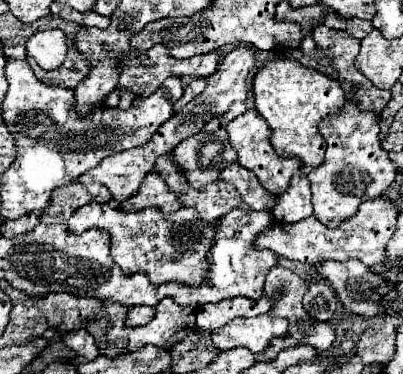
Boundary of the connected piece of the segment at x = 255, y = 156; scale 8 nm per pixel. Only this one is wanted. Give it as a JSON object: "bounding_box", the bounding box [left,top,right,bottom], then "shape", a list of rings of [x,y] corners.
{"bounding_box":[226,109,300,195],"shape":[[[248,109],[248,111],[244,111],[242,115],[238,115],[236,119],[230,121],[226,125],[226,131],[228,131],[228,139],[234,147],[234,151],[238,153],[238,163],[242,167],[246,167],[248,171],[252,171],[258,177],[260,185],[264,189],[268,189],[272,195],[282,195],[290,185],[292,175],[300,167],[300,159],[280,157],[274,151],[274,147],[270,143],[270,127],[264,123],[262,115],[258,115],[258,111],[254,111],[254,109]]]}

